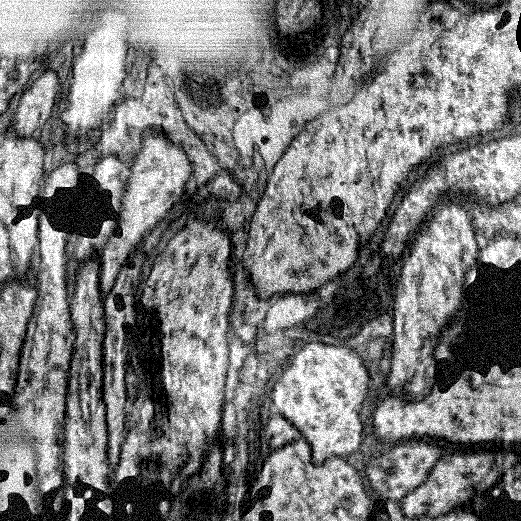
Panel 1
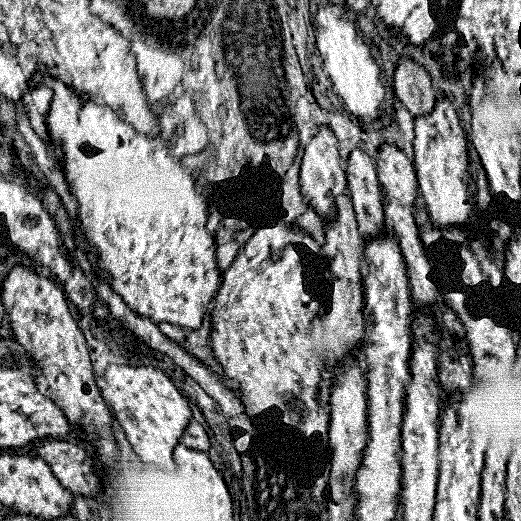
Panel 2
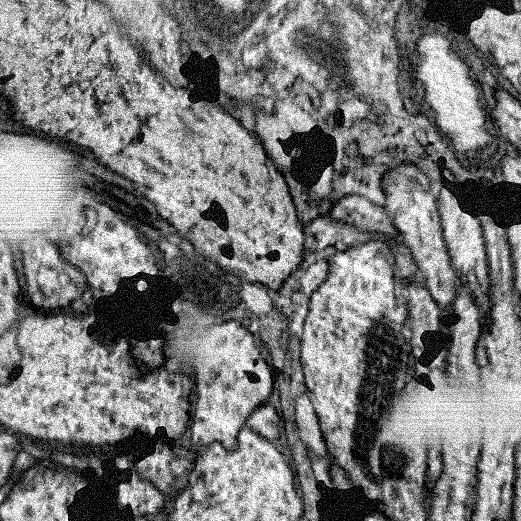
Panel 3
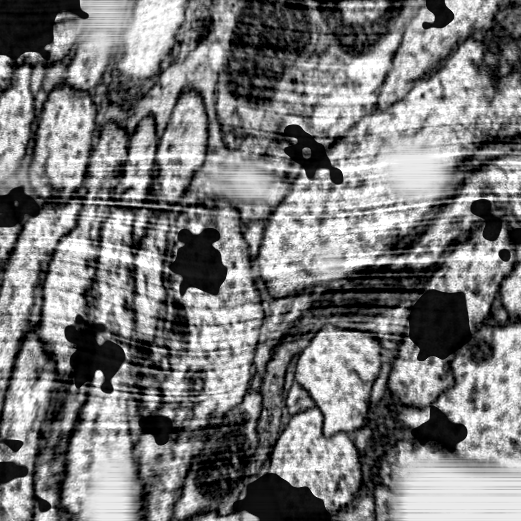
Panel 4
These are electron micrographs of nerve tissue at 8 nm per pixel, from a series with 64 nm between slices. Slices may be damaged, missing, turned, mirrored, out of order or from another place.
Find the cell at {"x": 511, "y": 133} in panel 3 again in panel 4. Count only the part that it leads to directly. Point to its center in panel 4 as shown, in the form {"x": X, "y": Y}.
{"x": 91, "y": 61}

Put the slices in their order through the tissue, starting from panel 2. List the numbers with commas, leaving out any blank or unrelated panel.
2, 4, 1, 3

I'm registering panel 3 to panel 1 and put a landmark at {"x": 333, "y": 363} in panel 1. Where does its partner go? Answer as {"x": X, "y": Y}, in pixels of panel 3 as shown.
{"x": 219, "y": 343}

